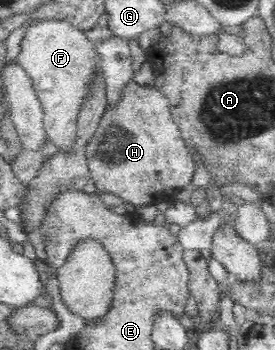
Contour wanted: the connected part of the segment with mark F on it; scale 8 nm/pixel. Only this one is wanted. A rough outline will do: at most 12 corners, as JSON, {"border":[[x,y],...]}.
{"border":[[30,25],[18,63],[53,149],[72,153],[99,64],[85,31]]}

